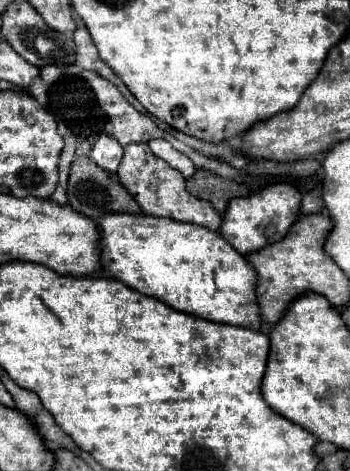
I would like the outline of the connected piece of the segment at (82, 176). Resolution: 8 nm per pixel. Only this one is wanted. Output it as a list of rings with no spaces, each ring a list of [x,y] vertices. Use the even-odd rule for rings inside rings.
[[[77,156],[73,160],[71,166],[71,174],[69,174],[69,204],[81,212],[87,214],[89,218],[99,218],[105,214],[141,214],[141,206],[133,200],[133,196],[123,188],[123,184],[119,182],[117,174],[111,174],[99,166],[95,166],[95,162],[91,162],[91,158],[87,156]]]

